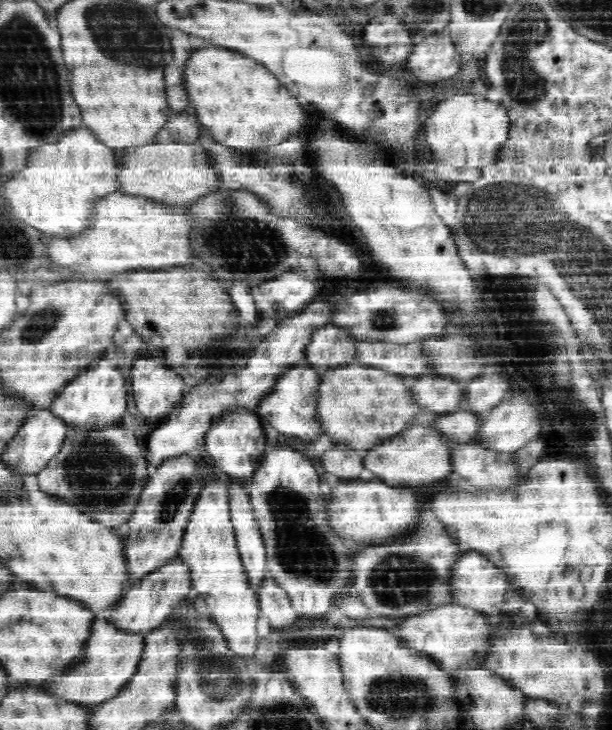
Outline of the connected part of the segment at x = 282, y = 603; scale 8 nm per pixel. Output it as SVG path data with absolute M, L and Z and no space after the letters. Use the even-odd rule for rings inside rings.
M270 576L265 580L262 588L259 590L262 614L270 618L272 628L276 630L292 630L294 624L300 620L298 614L294 612L288 594L282 590Z

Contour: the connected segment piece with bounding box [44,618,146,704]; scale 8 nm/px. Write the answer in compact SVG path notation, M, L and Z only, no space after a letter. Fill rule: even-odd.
M100 618L94 625L93 636L89 640L88 654L84 661L69 670L65 676L58 677L44 690L68 698L72 702L99 704L117 697L138 672L145 654L145 634L141 631L124 630L109 619Z

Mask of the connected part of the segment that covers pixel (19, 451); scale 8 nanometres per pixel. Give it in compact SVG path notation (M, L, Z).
M52 406L36 409L28 416L21 429L8 444L7 450L1 454L6 464L14 470L25 471L26 474L35 474L46 468L46 465L60 453L67 434L70 430L69 424L53 410Z

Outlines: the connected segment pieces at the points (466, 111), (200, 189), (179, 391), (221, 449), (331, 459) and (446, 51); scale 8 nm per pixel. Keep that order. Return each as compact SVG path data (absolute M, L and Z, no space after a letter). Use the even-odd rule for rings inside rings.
M470 91L448 96L425 120L424 135L434 154L431 173L437 173L441 179L448 183L476 184L478 180L484 178L486 168L500 168L500 160L502 160L500 152L510 136L510 123L508 109L501 103L492 102L492 100L478 94L470 94Z
M174 140L171 143L156 141L138 149L126 148L118 163L118 182L119 191L189 208L198 204L202 197L217 192L224 184L212 151L199 143L189 145Z
M138 360L132 368L132 390L139 417L153 425L164 421L181 404L186 387L178 374L150 360Z
M245 410L230 413L221 421L209 432L201 450L207 455L210 464L227 474L229 484L246 488L256 477L258 467L269 449L263 428L265 422L256 412Z
M338 446L334 450L327 450L324 460L318 460L318 462L322 462L330 474L336 474L346 480L356 480L356 478L360 478L362 470L365 468L364 457L364 452L359 452L357 449L348 448L346 450L346 448Z
M426 34L410 54L408 66L424 84L440 81L460 72L462 54L456 50L452 36Z

